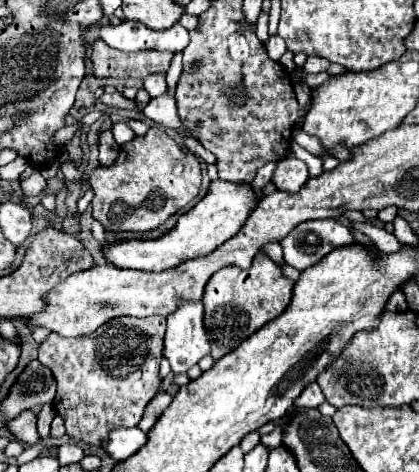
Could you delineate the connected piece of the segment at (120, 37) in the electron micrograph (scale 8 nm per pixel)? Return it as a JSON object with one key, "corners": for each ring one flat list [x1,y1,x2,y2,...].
{"corners":[[124,20,118,26,106,24,100,28,100,38,122,52,138,52,138,50,170,50,182,52,188,42,190,34,186,28,172,26,170,30,150,30,140,22]]}

